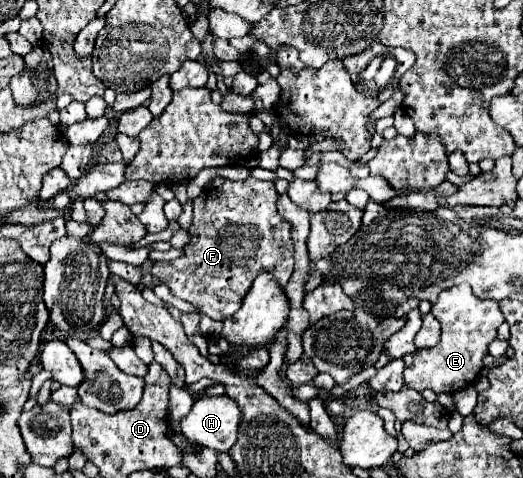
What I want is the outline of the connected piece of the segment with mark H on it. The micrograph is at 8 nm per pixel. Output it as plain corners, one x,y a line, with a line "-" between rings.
209,395
195,401
191,413
181,421
187,439
217,451
229,451
237,441
243,413
227,395

